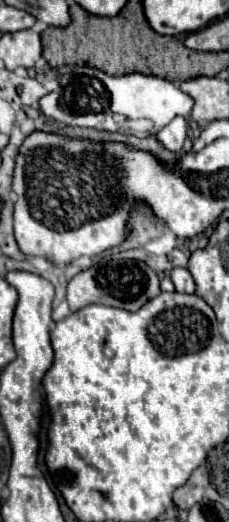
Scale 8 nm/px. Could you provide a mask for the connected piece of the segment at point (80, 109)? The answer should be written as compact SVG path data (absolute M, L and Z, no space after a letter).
M70 65L70 67L64 67L64 71L60 71L58 83L60 87L56 91L40 97L40 111L48 119L70 125L70 127L90 127L98 131L110 131L110 133L118 131L126 135L146 137L148 133L142 133L142 131L134 131L134 133L124 131L116 123L114 117L124 115L130 119L148 119L152 123L150 135L154 135L158 129L168 125L168 121L172 121L176 115L190 117L194 107L192 97L180 91L178 85L154 75L128 73L128 75L112 77L90 65Z

